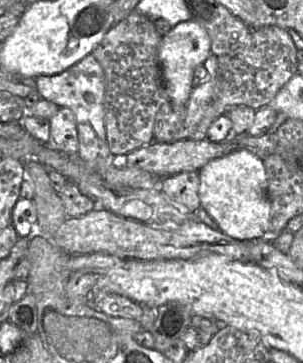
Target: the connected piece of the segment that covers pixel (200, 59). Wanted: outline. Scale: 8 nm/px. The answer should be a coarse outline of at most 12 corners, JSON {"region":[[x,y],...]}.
{"region":[[194,20],[162,37],[158,59],[169,101],[186,104],[193,73],[211,55]]}

